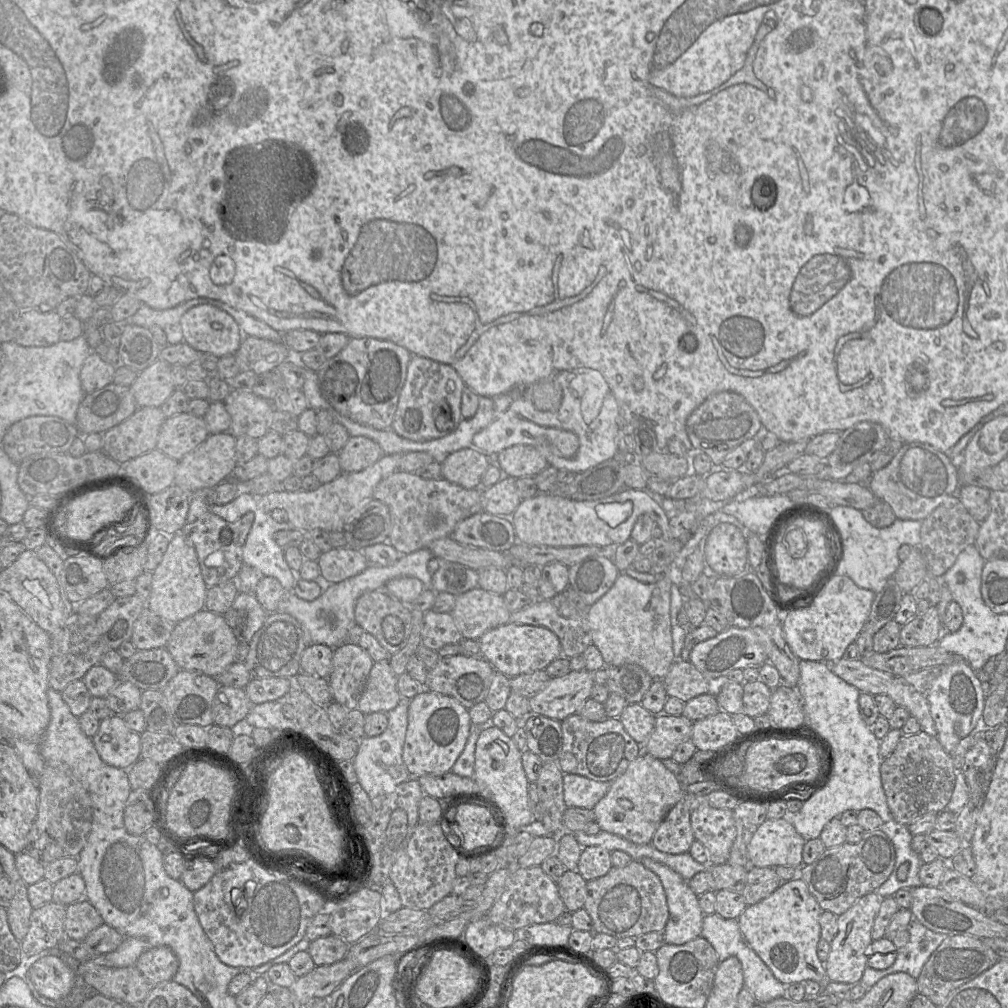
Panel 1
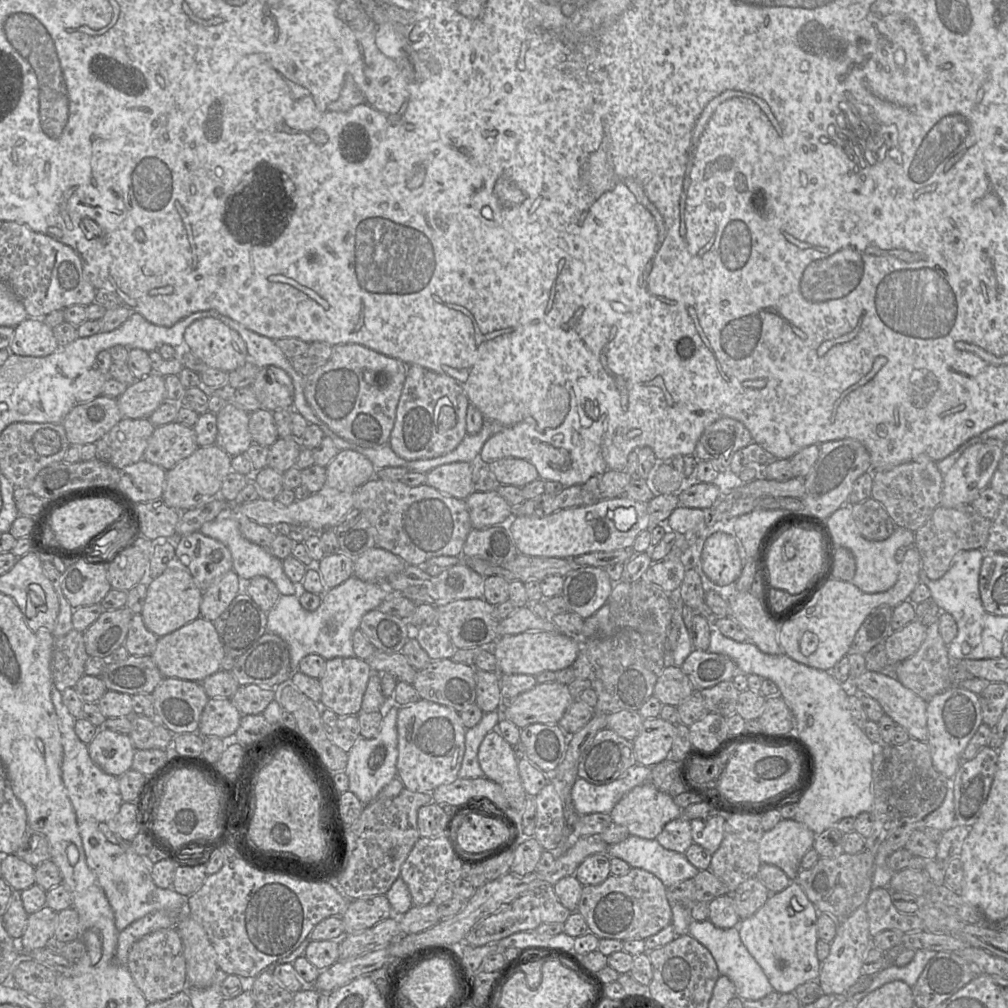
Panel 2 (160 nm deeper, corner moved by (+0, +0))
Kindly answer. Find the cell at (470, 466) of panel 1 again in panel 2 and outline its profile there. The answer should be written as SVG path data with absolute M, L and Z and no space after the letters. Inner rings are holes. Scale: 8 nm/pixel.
M453 462L437 466L426 473L425 484L447 496L465 500L474 491L472 464Z

